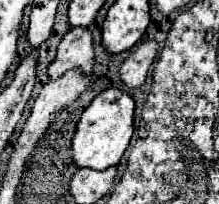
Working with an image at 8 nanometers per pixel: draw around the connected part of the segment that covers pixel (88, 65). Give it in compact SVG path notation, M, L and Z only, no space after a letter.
M73 28L69 30L57 46L55 58L47 68L49 80L57 80L67 70L81 70L83 76L93 72L93 40L89 28Z

